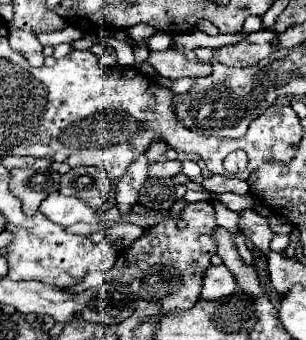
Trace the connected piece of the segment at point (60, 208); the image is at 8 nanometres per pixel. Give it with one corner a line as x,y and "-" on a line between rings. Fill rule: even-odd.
59,192
47,196
43,200
43,204
39,206
39,210
55,224
59,226
73,226
77,222
89,222
89,224
97,224
101,222
101,212
91,208
89,204
85,204
79,198
73,196
61,196

